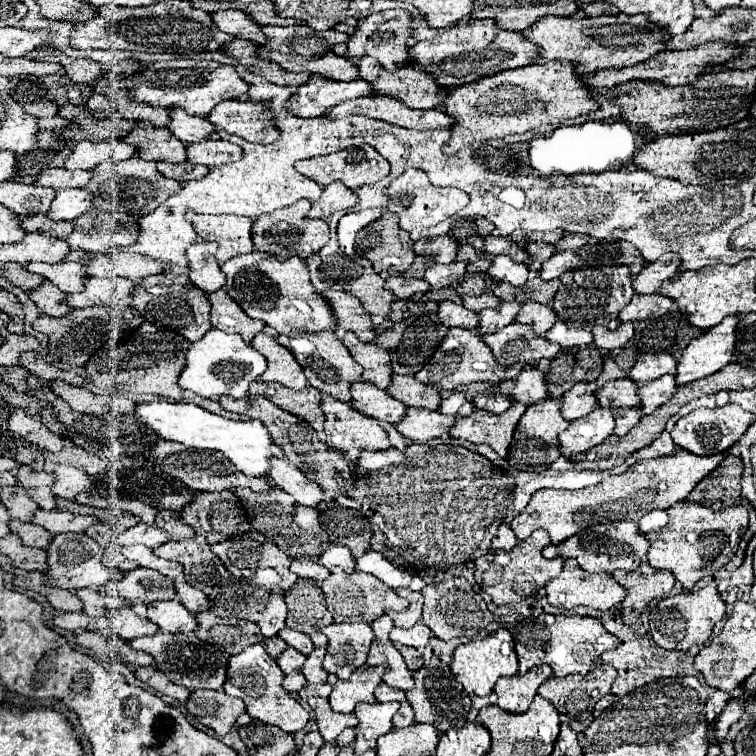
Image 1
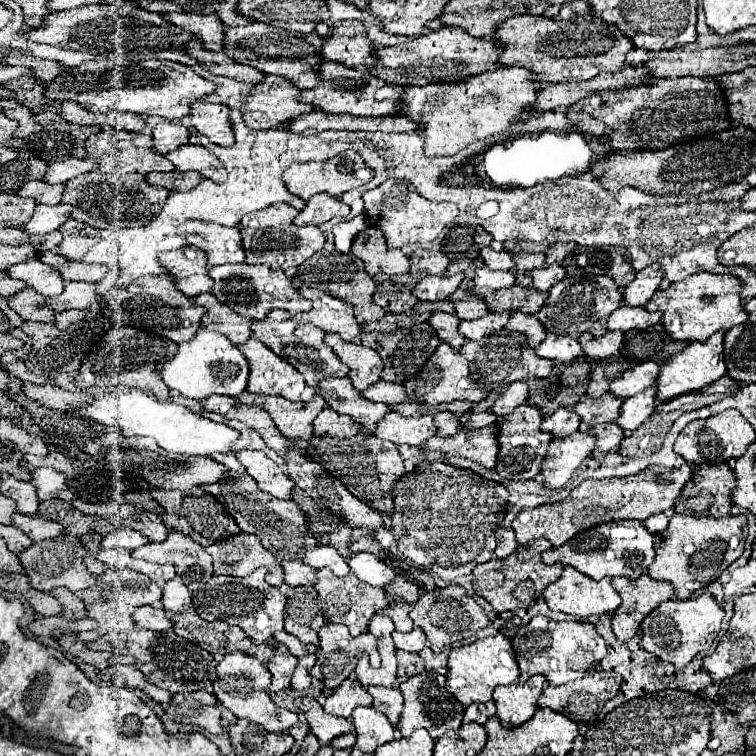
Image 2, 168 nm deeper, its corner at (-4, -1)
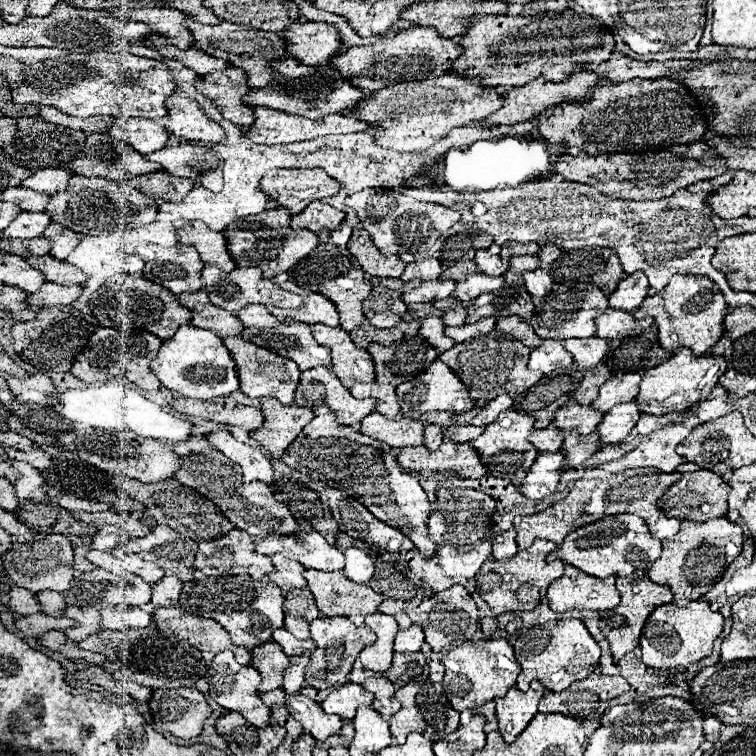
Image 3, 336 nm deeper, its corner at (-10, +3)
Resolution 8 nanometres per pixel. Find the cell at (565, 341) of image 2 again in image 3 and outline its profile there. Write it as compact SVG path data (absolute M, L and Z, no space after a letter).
M548 339L540 347L532 349L528 359L528 369L538 369L550 377L556 369L566 369L574 363L572 355L562 347L562 341Z

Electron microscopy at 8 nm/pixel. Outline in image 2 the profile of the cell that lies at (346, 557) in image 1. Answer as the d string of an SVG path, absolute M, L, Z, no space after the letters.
M320 545L316 547L314 551L306 551L304 559L302 559L306 565L314 567L314 569L322 569L322 567L328 567L330 571L334 571L334 575L338 577L344 577L350 573L350 567L348 567L348 561L334 549L334 547L328 547L328 545Z

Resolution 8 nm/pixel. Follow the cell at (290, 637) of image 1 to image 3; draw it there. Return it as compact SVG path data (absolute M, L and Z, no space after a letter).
M276 629L272 633L272 639L282 647L282 651L286 655L306 655L306 657L310 657L312 655L312 649L316 649L316 645L312 643L312 639L300 641L300 639L292 637L292 633L288 633L284 629Z

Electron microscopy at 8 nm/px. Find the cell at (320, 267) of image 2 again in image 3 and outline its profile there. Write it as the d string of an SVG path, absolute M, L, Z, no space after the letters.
M320 243L308 257L298 261L288 271L288 279L300 287L312 289L312 291L328 297L340 311L340 327L344 331L350 333L364 321L362 301L368 297L372 287L366 283L364 271L360 271L360 265L356 263L356 259L352 259L352 255L348 253L346 247L338 247L332 243Z

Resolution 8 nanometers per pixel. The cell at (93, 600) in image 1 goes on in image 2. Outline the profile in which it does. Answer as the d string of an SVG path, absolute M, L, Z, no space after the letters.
M60 587L60 589L54 589L50 593L60 599L60 603L62 603L60 615L62 617L66 617L66 619L84 619L86 617L86 603L78 595L74 595L70 589Z

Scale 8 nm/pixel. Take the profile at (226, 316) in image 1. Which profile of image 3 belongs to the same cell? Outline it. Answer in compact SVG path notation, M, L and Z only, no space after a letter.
M200 289L196 293L182 293L178 297L178 301L180 301L180 305L184 305L192 311L190 325L194 325L194 327L214 331L218 337L240 335L240 331L244 329L242 323L234 315L212 305L208 301L208 293L204 289Z

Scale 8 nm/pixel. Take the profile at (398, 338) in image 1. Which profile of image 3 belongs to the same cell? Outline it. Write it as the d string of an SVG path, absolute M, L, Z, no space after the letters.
M418 335L408 341L404 339L404 343L392 343L388 347L370 343L366 351L374 359L376 381L392 385L400 385L420 375L438 357L438 351L434 347L428 347L428 343L424 343L424 339Z

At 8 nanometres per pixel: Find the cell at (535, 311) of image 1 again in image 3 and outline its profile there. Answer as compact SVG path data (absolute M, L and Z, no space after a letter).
M502 317L502 319L498 319L496 321L496 329L498 331L502 331L502 333L508 333L508 335L512 335L514 339L520 339L526 347L530 347L530 349L536 349L536 347L540 347L542 345L542 339L536 335L536 333L532 333L532 327L528 327L528 323L524 323L524 321L520 321L518 317Z

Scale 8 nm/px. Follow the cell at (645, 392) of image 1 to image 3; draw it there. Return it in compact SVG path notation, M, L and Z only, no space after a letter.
M636 401L632 403L620 403L616 407L612 407L608 413L604 413L602 421L596 427L598 439L602 445L616 445L620 443L630 429L636 425L636 421L640 419L640 411L636 407Z

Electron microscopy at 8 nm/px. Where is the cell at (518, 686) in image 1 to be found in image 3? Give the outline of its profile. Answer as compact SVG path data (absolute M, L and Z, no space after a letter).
M532 681L526 693L512 687L504 697L494 699L498 731L506 743L512 743L534 719L534 715L538 713L538 701L542 695L544 695L542 683Z

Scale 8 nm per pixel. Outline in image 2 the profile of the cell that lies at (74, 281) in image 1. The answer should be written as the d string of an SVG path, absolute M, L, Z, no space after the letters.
M32 259L26 263L18 263L8 269L8 273L16 279L24 279L28 287L34 287L44 297L56 297L64 291L64 279L62 275L52 269L50 265L42 263L40 259Z

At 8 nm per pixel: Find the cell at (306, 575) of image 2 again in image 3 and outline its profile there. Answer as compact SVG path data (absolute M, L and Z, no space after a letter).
M278 553L272 555L270 559L272 559L272 563L274 563L274 571L268 573L268 579L270 579L274 585L278 585L284 595L286 595L288 591L292 591L292 589L302 589L302 587L306 587L304 575L302 575L302 573L304 573L304 567L300 567L300 563L292 561L292 559L286 559L286 557L278 555Z

